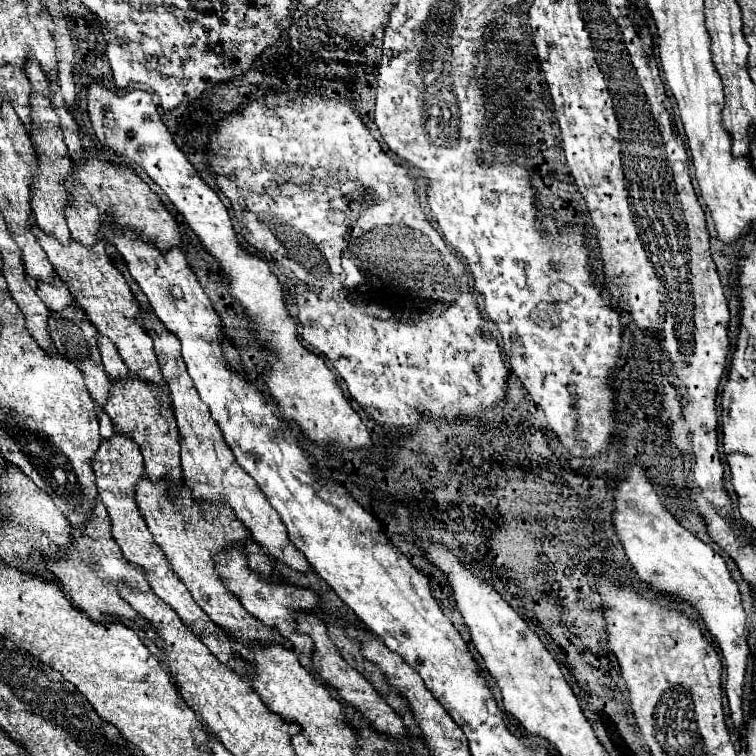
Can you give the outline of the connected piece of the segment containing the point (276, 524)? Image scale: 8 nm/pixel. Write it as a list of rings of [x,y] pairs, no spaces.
[[[140,311],[142,327],[148,331],[148,335],[154,339],[154,351],[158,357],[158,363],[162,367],[164,379],[170,387],[172,397],[172,409],[180,433],[180,461],[182,461],[182,475],[184,483],[190,487],[192,495],[198,499],[222,499],[226,501],[236,517],[246,525],[252,539],[268,549],[268,553],[278,559],[280,563],[286,563],[294,571],[306,573],[310,571],[310,565],[302,553],[288,541],[288,531],[278,517],[278,513],[268,503],[266,495],[260,491],[258,483],[234,461],[232,449],[226,445],[222,431],[218,429],[218,423],[210,417],[210,409],[206,409],[206,403],[198,397],[194,383],[190,381],[190,375],[186,373],[186,363],[180,355],[180,341],[154,317],[154,313]]]

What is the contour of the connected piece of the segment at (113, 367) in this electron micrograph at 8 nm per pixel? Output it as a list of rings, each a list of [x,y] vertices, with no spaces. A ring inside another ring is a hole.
[[[100,337],[98,339],[98,349],[100,349],[100,357],[102,357],[102,363],[104,363],[104,369],[108,373],[108,377],[114,381],[114,379],[126,379],[126,365],[124,361],[120,359],[118,355],[118,349],[116,345],[108,339],[108,337]]]

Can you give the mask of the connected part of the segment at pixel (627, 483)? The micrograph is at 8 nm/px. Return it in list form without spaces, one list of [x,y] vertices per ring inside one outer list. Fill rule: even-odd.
[[[628,465],[626,477],[614,495],[614,527],[638,577],[656,593],[672,595],[694,607],[726,661],[726,695],[734,725],[742,721],[742,687],[750,649],[746,643],[746,613],[740,591],[724,559],[690,531],[686,531],[662,505],[654,487],[638,465]]]

